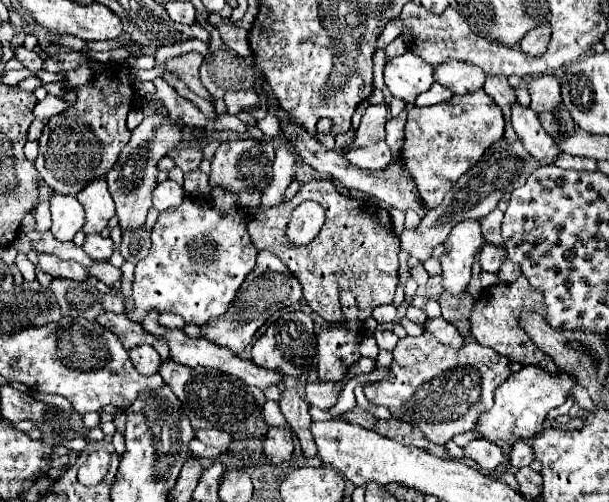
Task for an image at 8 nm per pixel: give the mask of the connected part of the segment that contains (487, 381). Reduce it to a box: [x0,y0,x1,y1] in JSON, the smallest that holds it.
[365,331,513,445]

